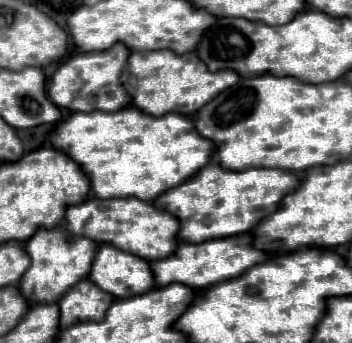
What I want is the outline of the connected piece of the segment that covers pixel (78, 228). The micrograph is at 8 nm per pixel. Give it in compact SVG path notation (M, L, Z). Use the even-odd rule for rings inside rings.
M91 197L81 205L69 207L65 215L65 227L71 235L89 237L97 243L111 243L123 251L133 251L143 259L157 261L169 257L179 247L179 219L155 205L137 197L125 199L97 199Z

